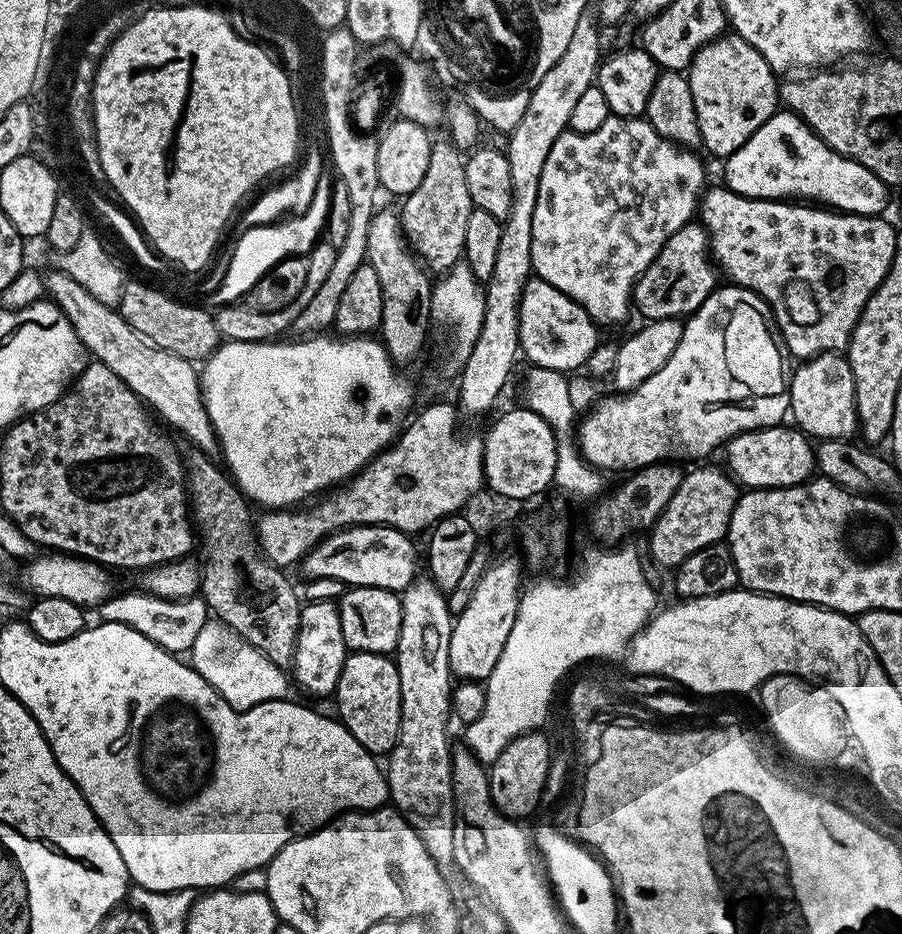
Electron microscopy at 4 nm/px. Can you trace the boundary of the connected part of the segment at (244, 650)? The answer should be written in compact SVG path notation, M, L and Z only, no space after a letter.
M215 618L207 620L199 631L190 651L190 663L236 711L250 709L264 701L283 699L284 689L290 686L289 677L282 668Z

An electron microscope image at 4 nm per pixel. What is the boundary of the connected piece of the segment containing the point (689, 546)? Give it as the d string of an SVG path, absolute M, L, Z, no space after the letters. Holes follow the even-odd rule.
M723 467L696 468L685 475L674 498L662 510L652 525L648 548L652 556L664 568L675 570L690 554L711 544L719 544L727 537L728 523L738 499L738 484ZM721 468L721 469L720 469Z

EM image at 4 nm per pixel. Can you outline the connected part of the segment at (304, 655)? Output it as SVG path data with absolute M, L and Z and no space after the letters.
M335 599L307 601L300 610L298 638L290 665L290 676L295 686L297 684L302 691L312 696L331 697L338 686L338 678L349 651L346 638L342 638L339 603Z

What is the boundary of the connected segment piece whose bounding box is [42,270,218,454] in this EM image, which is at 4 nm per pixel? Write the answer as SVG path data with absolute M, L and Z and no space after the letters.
M56 270L48 277L45 275L42 283L52 303L60 307L66 318L70 318L70 326L74 326L74 334L78 334L84 347L99 363L114 370L114 374L118 374L121 382L138 399L143 400L169 429L177 428L192 443L193 449L205 454L217 451L216 432L212 429L204 405L200 374L193 361L182 358L178 354L170 354L170 350L162 350L162 346L138 334L138 330L134 330L134 326L130 326L130 322L126 322L113 305L98 302L98 298L94 298L94 294L86 290L86 286L74 282L70 274Z

